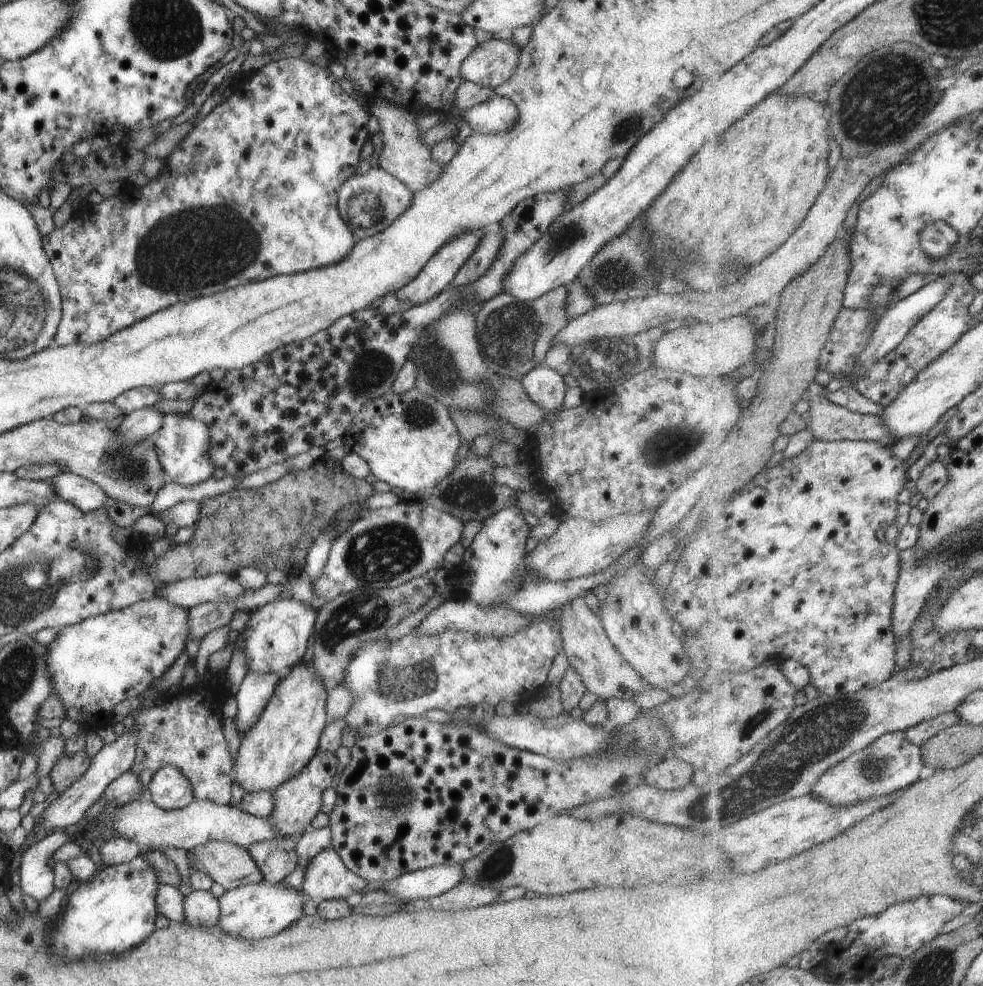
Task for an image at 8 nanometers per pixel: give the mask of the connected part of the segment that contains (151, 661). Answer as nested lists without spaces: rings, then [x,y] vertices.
[[[152,597],[138,600],[119,610],[94,617],[56,630],[57,634],[46,650],[46,669],[52,684],[52,693],[62,702],[66,718],[85,724],[96,719],[100,711],[110,714],[113,706],[123,700],[139,697],[153,679],[157,679],[185,648],[188,612],[169,601]]]

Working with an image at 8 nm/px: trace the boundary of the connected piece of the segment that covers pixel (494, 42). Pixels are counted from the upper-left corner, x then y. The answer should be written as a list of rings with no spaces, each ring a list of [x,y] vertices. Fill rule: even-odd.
[[[505,35],[476,44],[463,59],[459,74],[465,81],[495,88],[512,76],[520,50]]]

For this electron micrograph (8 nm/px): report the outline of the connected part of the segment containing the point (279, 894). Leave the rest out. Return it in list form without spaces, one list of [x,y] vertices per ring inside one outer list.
[[[247,883],[224,891],[218,898],[219,916],[215,925],[228,935],[259,939],[281,932],[301,916],[301,905],[306,896],[286,885],[276,883]]]

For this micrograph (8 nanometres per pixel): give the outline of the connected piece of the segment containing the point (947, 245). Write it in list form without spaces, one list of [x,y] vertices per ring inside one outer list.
[[[945,221],[928,224],[922,234],[922,249],[932,262],[947,260],[959,240],[959,233]]]

